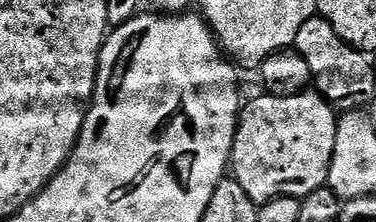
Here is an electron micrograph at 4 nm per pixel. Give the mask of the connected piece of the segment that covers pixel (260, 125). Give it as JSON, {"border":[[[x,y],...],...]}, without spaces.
{"border":[[[304,91],[294,93],[288,97],[277,97],[274,95],[262,95],[263,97],[255,97],[251,102],[242,106],[239,114],[239,126],[235,132],[235,142],[231,148],[230,172],[233,174],[234,181],[241,183],[241,187],[245,187],[245,195],[249,195],[249,199],[256,203],[272,201],[274,197],[308,197],[313,191],[324,188],[329,175],[329,167],[333,159],[333,147],[337,139],[337,113],[331,108],[330,103],[319,94],[318,91]]]}

